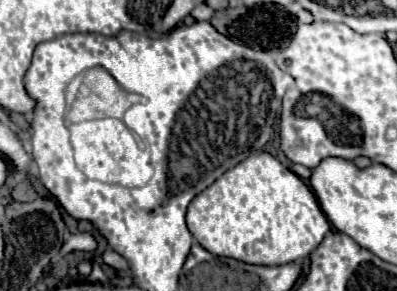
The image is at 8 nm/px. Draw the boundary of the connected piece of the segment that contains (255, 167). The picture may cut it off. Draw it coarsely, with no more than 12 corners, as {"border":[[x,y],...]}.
{"border":[[269,152],[197,194],[187,228],[215,256],[265,266],[331,230]]}

